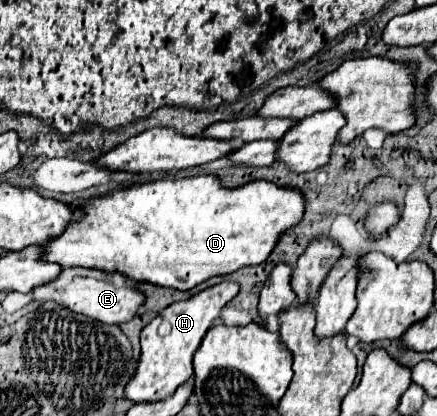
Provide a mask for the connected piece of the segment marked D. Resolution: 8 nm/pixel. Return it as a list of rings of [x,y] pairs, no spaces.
[[[215,174],[191,176],[191,178],[181,178],[181,180],[171,180],[171,178],[155,180],[155,182],[147,182],[147,184],[141,184],[141,186],[127,188],[127,190],[117,190],[109,196],[99,196],[99,198],[91,198],[91,200],[77,200],[75,204],[81,204],[85,208],[85,216],[79,222],[71,222],[59,238],[55,238],[55,240],[51,240],[49,244],[43,246],[45,258],[49,262],[57,262],[63,268],[83,266],[83,268],[99,268],[99,270],[105,270],[105,272],[121,272],[135,282],[153,282],[153,284],[169,286],[169,288],[175,288],[175,290],[191,290],[193,286],[209,280],[211,276],[231,274],[231,272],[235,272],[243,266],[261,264],[271,254],[271,250],[275,248],[281,234],[285,234],[289,228],[295,228],[301,222],[301,216],[305,212],[305,196],[301,196],[301,192],[297,192],[297,188],[281,188],[281,186],[277,186],[273,182],[267,182],[267,180],[249,180],[243,186],[227,188],[227,186],[223,186],[223,180]]]

